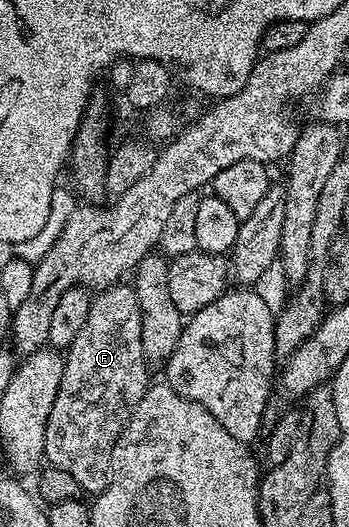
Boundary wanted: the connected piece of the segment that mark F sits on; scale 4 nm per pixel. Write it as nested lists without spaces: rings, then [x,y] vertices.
[[[133,285],[99,289],[90,299],[84,328],[65,351],[60,388],[44,432],[45,461],[64,468],[87,495],[102,494],[110,483],[114,445],[134,406],[146,395],[149,372],[144,344],[140,344],[140,304]]]

